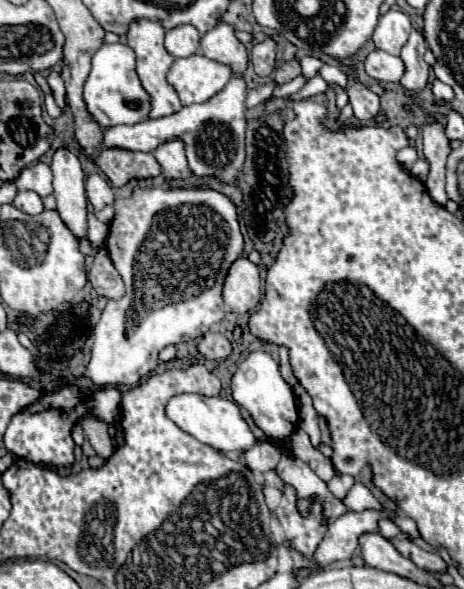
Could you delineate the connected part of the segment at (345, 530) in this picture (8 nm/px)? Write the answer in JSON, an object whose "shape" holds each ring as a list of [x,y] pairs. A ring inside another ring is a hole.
{"shape":[[[387,508],[363,510],[363,512],[345,512],[343,516],[339,516],[337,520],[333,520],[329,524],[327,536],[319,544],[319,548],[313,556],[313,562],[317,562],[317,566],[323,568],[331,562],[351,558],[351,554],[355,554],[355,550],[359,548],[361,534],[379,532],[381,518],[393,520],[397,516],[399,516],[397,510],[387,510]]]}

